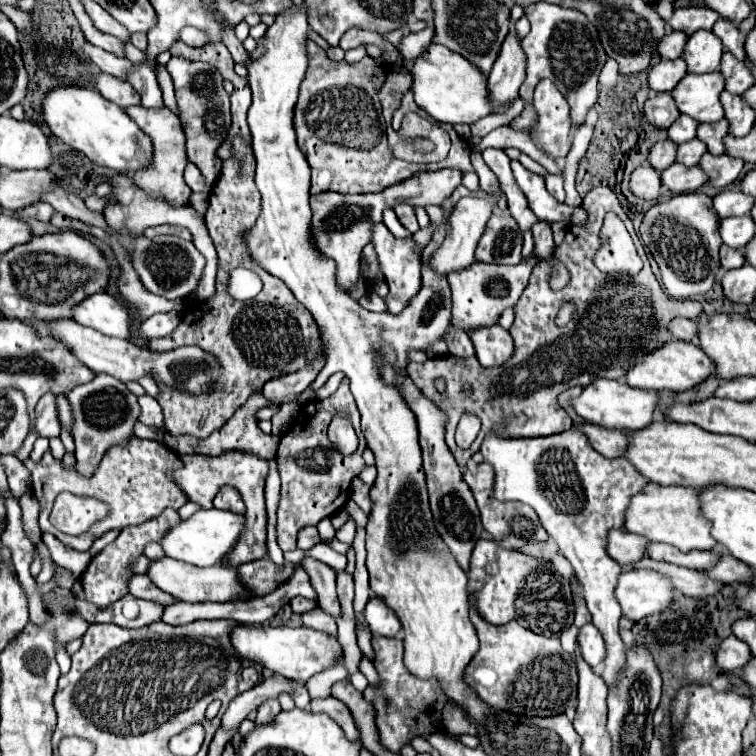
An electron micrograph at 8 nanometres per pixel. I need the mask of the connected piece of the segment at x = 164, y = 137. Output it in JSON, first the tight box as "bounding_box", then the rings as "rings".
{"bounding_box":[124,106,192,206],"rings":[[[132,106],[132,108],[124,108],[124,112],[140,126],[140,130],[152,138],[152,146],[154,146],[154,156],[152,156],[152,164],[150,168],[142,168],[134,174],[134,182],[148,190],[152,196],[164,196],[166,200],[170,200],[174,206],[182,206],[188,202],[192,190],[188,188],[188,184],[184,182],[184,166],[188,162],[186,158],[186,150],[184,150],[184,132],[180,126],[178,116],[170,110],[170,108],[142,108],[142,106]]]}

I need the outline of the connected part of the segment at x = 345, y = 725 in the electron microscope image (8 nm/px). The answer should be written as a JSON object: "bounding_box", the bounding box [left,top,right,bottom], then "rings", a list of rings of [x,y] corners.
{"bounding_box":[310,698,360,740],"rings":[[[316,698],[310,702],[312,712],[324,712],[328,714],[346,734],[348,740],[360,740],[360,732],[356,732],[356,722],[352,720],[352,714],[348,708],[336,700],[336,698]]]}

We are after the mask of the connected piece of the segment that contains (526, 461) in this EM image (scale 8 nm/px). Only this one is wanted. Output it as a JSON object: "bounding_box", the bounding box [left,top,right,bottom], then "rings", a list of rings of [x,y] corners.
{"bounding_box":[480,428,648,688],"rings":[[[574,428],[544,438],[500,438],[488,434],[480,454],[494,468],[494,498],[500,502],[516,500],[536,510],[544,530],[556,540],[562,554],[570,560],[576,576],[584,584],[584,600],[592,614],[592,624],[606,642],[606,658],[602,680],[608,688],[616,688],[620,672],[626,664],[626,650],[618,634],[620,604],[614,598],[618,574],[622,572],[606,554],[606,532],[624,526],[624,510],[630,496],[640,492],[648,480],[624,458],[604,458]]]}

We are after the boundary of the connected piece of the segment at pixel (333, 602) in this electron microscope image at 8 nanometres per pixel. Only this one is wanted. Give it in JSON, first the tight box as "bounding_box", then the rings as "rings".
{"bounding_box":[302,558,340,616],"rings":[[[304,558],[302,566],[306,568],[308,576],[314,580],[312,584],[314,584],[316,592],[318,592],[318,604],[322,608],[326,608],[326,612],[332,612],[332,616],[338,616],[340,608],[338,608],[336,586],[334,586],[336,572],[330,566],[326,566],[326,564],[318,562],[318,560],[312,560],[312,558]]]}

